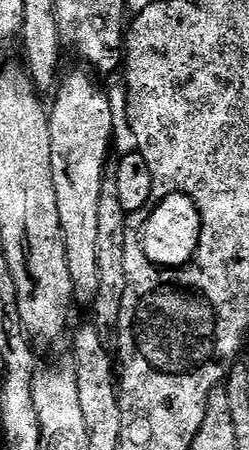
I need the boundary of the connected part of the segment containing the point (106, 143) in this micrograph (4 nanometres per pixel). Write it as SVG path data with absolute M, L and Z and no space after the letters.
M85 70L74 71L70 76L61 80L60 86L57 88L56 96L58 100L55 101L54 107L49 108L50 113L50 132L52 133L52 181L56 185L56 209L60 209L60 229L62 230L62 236L64 237L64 245L66 246L66 256L68 257L68 273L72 275L72 285L74 286L74 298L80 304L90 305L96 297L96 291L99 286L99 262L97 261L97 231L98 226L98 214L99 214L99 200L101 183L106 177L106 170L108 168L108 162L106 158L110 155L110 138L114 135L114 107L110 104L110 99L85 75Z

